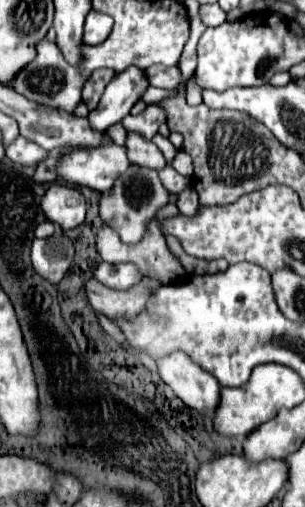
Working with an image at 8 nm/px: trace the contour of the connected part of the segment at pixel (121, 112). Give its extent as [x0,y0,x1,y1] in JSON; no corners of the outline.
[87,66,147,134]

